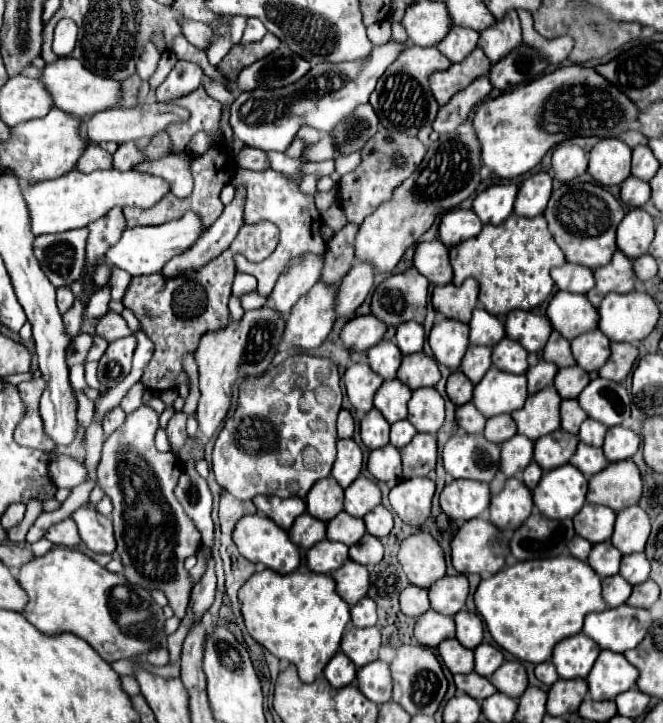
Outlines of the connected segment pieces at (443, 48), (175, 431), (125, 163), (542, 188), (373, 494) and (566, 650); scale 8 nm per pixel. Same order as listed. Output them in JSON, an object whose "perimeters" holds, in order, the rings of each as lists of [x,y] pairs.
{"perimeters":[[[[450,26],[450,32],[446,38],[436,46],[442,54],[448,56],[450,62],[462,62],[474,48],[478,40],[478,32],[464,26]]],[[[180,410],[180,412],[176,412],[172,418],[170,418],[170,422],[168,422],[168,426],[166,426],[166,432],[168,432],[168,438],[170,438],[170,444],[172,444],[172,450],[178,450],[178,448],[182,448],[184,446],[184,442],[186,442],[186,414]]],[[[126,142],[126,144],[120,144],[118,146],[118,170],[120,172],[126,172],[130,170],[132,166],[136,166],[138,162],[142,162],[142,154],[140,150],[136,148],[134,142]]],[[[540,170],[522,182],[518,196],[516,196],[514,212],[526,218],[538,216],[544,212],[550,200],[550,194],[552,194],[552,176]]],[[[358,476],[346,490],[344,510],[356,518],[362,518],[368,514],[374,506],[380,504],[380,488],[374,480],[366,476]]],[[[580,632],[554,646],[552,662],[560,678],[586,678],[598,654],[600,646]]]]}

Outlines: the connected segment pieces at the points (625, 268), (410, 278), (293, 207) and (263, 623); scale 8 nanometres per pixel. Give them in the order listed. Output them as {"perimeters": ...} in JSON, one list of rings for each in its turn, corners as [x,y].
{"perimeters":[[[[620,250],[614,252],[612,262],[608,266],[594,270],[594,278],[596,278],[596,286],[586,294],[594,308],[598,308],[598,304],[608,292],[632,292],[638,280],[634,276],[632,260],[624,256]]],[[[414,268],[394,274],[378,284],[372,294],[372,314],[388,326],[408,320],[422,322],[426,316],[428,280]]],[[[236,168],[232,174],[232,184],[242,184],[246,186],[246,218],[268,218],[272,224],[276,224],[280,228],[280,242],[278,248],[262,262],[254,264],[248,262],[246,258],[234,258],[238,272],[248,272],[252,276],[256,276],[258,280],[258,294],[262,294],[264,298],[272,292],[276,278],[280,276],[280,272],[288,266],[290,260],[300,258],[304,254],[316,254],[316,256],[324,256],[326,252],[326,242],[320,236],[320,224],[318,224],[318,210],[314,206],[314,196],[312,194],[304,194],[300,192],[300,180],[302,172],[294,172],[294,174],[284,174],[284,172],[274,172],[274,170],[262,170],[262,172],[254,172],[254,170],[244,170],[244,168]]],[[[266,568],[248,578],[238,598],[248,634],[276,658],[292,662],[302,682],[314,682],[322,674],[328,660],[336,654],[342,632],[350,622],[350,606],[338,596],[330,574],[292,572],[282,576]]]]}

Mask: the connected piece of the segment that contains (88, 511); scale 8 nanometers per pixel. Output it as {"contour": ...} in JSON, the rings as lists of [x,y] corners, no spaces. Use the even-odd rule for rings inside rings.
{"contour":[[[84,504],[72,514],[82,542],[94,552],[114,552],[114,534],[112,522],[104,518],[94,506]]]}

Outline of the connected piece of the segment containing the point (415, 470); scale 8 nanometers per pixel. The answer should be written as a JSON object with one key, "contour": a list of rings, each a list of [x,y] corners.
{"contour":[[[416,434],[414,440],[402,448],[402,466],[404,478],[428,476],[436,466],[436,436],[434,434]]]}

